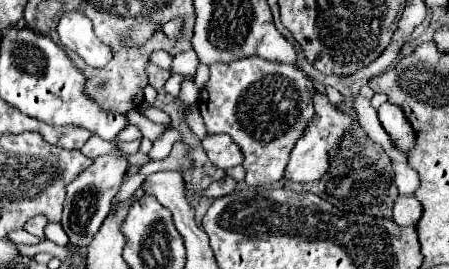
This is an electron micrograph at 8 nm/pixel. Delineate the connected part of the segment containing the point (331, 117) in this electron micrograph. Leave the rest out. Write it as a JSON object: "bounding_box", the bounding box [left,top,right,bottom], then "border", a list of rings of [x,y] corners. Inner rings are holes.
{"bounding_box":[285,93,357,183],"border":[[[315,93],[313,105],[315,105],[315,115],[309,121],[309,125],[305,127],[303,137],[297,141],[295,149],[291,151],[291,159],[285,167],[285,181],[293,181],[293,183],[319,181],[331,167],[329,153],[335,151],[341,145],[345,135],[353,135],[353,129],[355,129],[357,121],[347,111],[337,109],[335,105],[331,105],[329,99],[323,93]]]}

